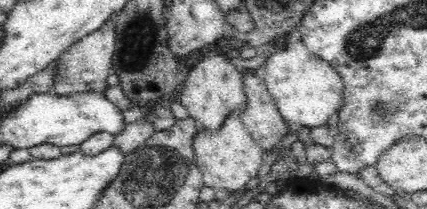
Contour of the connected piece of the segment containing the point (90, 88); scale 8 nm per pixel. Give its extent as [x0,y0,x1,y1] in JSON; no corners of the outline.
[53,18,115,97]

